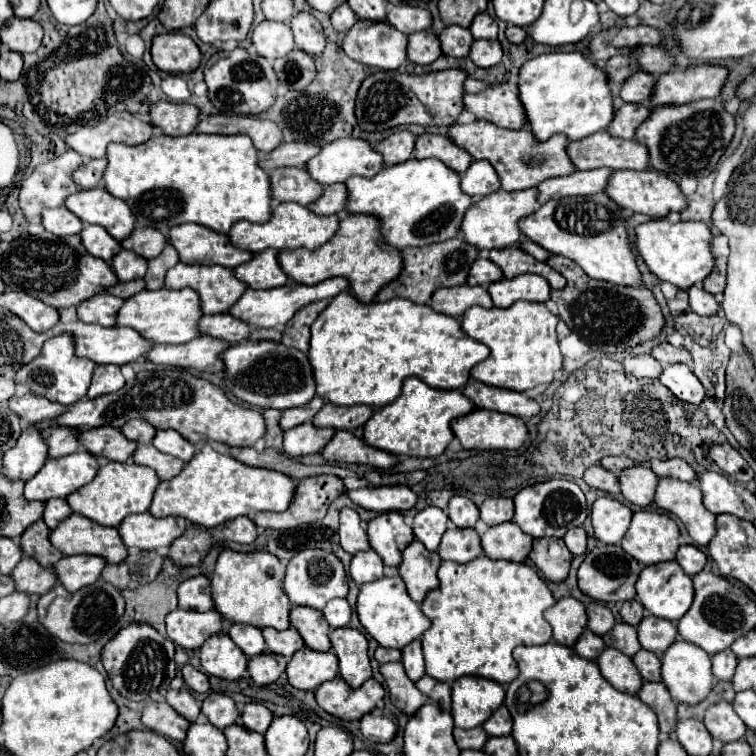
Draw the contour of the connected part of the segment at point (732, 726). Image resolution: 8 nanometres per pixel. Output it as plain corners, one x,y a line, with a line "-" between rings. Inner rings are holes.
718,702
710,706
704,716
704,726
714,740
720,740
724,744
740,740
746,732
746,724
742,724
730,702

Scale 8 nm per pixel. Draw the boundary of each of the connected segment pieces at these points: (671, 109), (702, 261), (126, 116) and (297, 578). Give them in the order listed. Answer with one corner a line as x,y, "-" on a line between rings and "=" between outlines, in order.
720,98
696,100
688,104
666,104
652,108
650,116
640,124
636,140
648,146
650,164
668,176
704,178
718,166
720,156
734,136
734,116
724,108
=
654,218
636,226
636,246
652,274
664,282
672,282
684,290
702,282
714,270
712,232
704,222
670,222
666,218
=
114,112
104,122
94,128
80,128
78,132
66,136
66,142
86,158
104,158
106,146
110,142
122,142
128,146
138,146
154,136
156,128
152,122
144,122
130,112
=
306,550
298,552
288,564
284,590
292,602
292,606
308,606
314,610
322,610
332,598
346,598
348,594
348,578
342,562
336,554
326,550

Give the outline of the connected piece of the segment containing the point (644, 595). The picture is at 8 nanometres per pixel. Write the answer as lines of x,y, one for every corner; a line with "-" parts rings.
674,560
646,566
638,576
636,592
650,614
670,622
680,620
694,598
692,578

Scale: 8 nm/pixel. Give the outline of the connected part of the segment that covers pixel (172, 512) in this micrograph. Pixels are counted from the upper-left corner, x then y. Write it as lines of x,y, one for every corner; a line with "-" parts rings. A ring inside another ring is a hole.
208,444
194,454
194,458
184,466
184,470
172,478
160,482
150,514
152,516
182,516
194,524
202,524
206,528
224,524
238,516
254,516
262,510
284,512
294,500
296,480
268,468
256,468
242,464
240,460
220,454
212,450

